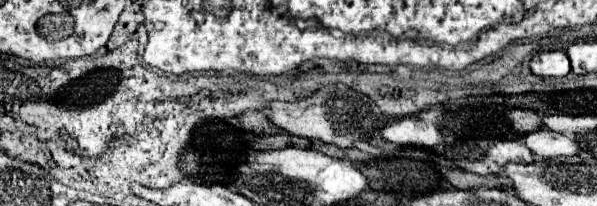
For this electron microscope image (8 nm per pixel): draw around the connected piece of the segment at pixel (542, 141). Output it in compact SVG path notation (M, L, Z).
M540 129L534 133L528 133L524 139L524 145L528 145L532 149L534 155L550 159L550 157L560 157L560 155L578 155L580 153L580 145L556 131L550 129Z

